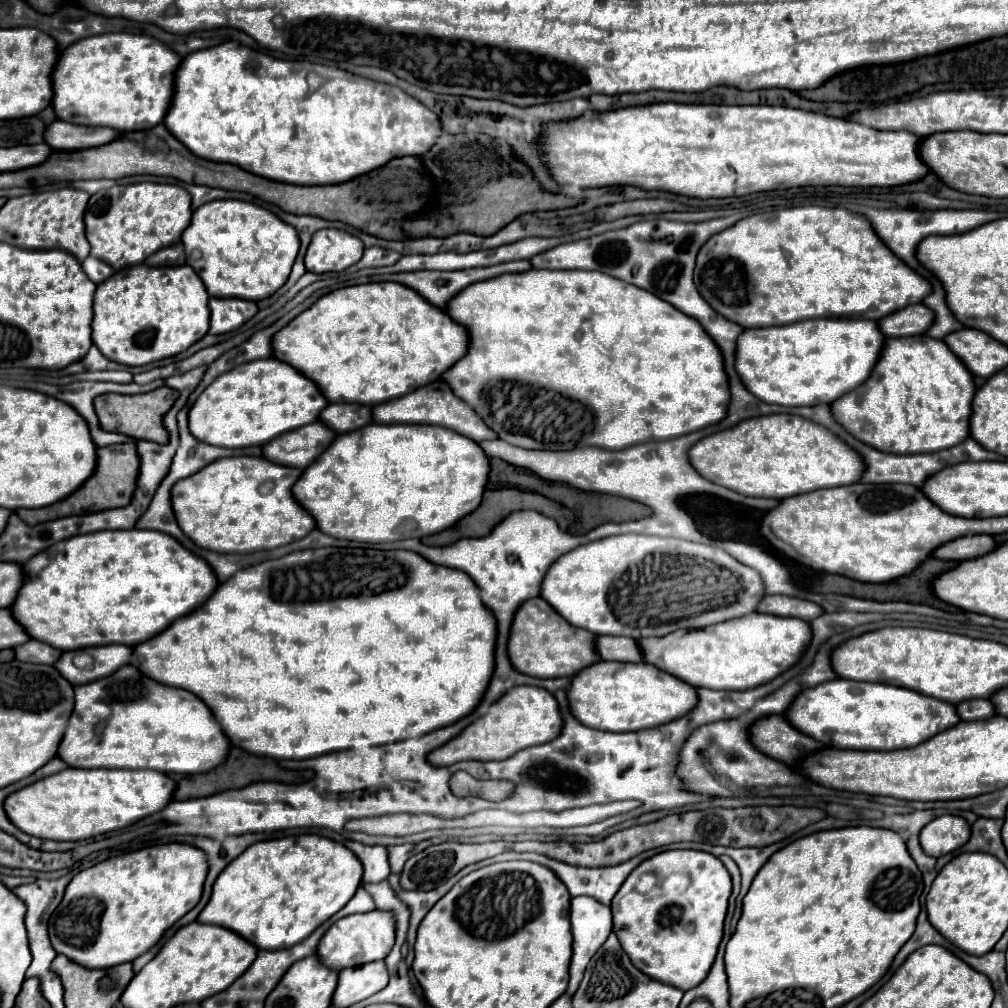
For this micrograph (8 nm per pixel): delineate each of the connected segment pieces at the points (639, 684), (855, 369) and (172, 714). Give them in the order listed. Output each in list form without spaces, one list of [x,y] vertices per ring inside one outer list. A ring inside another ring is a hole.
[[[595,662],[591,668],[579,670],[567,686],[567,702],[571,714],[585,726],[611,732],[643,730],[671,722],[695,706],[695,688],[679,682],[675,676],[651,664]]]
[[[817,318],[787,326],[747,328],[737,338],[735,370],[743,386],[767,404],[831,404],[867,380],[883,348],[883,340],[885,336],[873,320]]]
[[[123,666],[103,680],[75,686],[75,708],[57,756],[71,768],[141,768],[199,774],[219,766],[231,742],[203,700],[187,690],[161,686],[133,666]]]

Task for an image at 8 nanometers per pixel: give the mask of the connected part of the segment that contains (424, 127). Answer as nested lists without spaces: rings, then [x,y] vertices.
[[[235,40],[183,58],[175,74],[175,96],[165,116],[165,126],[199,158],[237,164],[257,176],[300,186],[353,180],[393,158],[425,154],[445,134],[439,116],[397,86],[375,82],[337,66],[279,60]]]

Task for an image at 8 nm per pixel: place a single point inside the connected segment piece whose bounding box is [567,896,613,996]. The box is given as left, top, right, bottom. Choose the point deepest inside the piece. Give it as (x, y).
(591, 923)

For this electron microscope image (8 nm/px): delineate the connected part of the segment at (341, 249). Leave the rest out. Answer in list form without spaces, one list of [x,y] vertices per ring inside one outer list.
[[[325,228],[313,236],[305,254],[305,266],[317,274],[341,272],[359,262],[363,250],[363,242],[355,234],[337,228]]]

